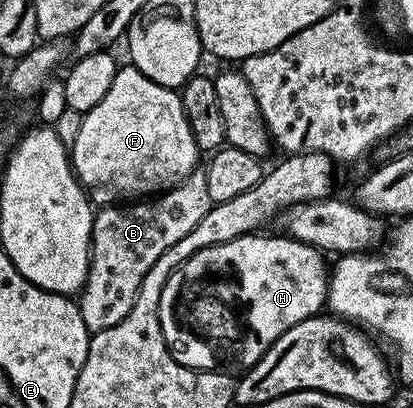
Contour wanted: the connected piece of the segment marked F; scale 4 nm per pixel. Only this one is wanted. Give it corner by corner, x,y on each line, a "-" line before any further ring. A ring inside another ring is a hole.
133,66
117,67
114,83
106,90
106,98
102,98
94,110
83,113
78,136
70,149
72,171
96,206
120,206
166,192
197,171
199,156
202,156
202,150
190,130
179,91
151,81

